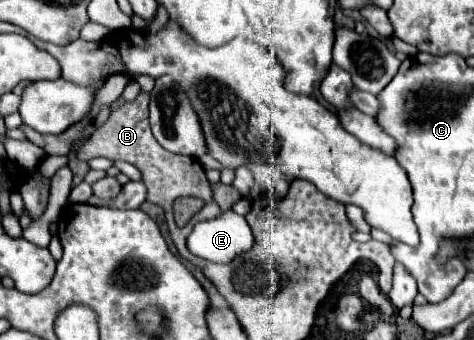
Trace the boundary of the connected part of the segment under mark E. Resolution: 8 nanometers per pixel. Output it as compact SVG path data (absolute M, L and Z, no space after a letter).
M229 209L211 221L197 223L187 245L201 259L225 263L249 251L253 247L253 235L245 217Z

